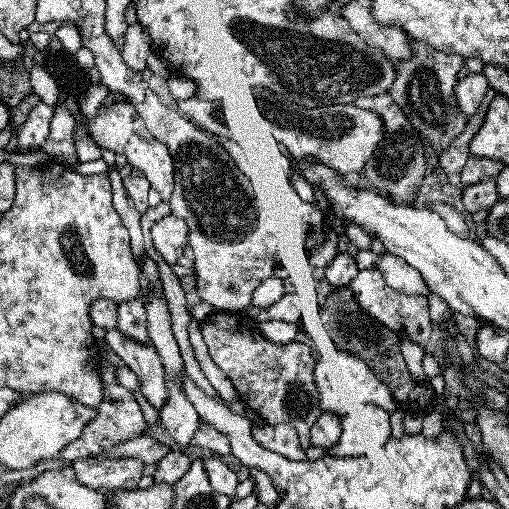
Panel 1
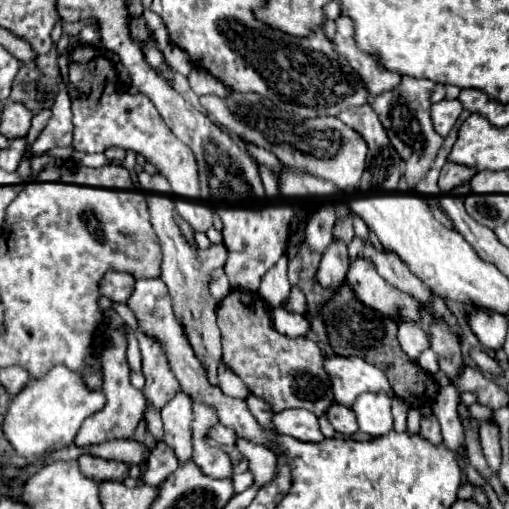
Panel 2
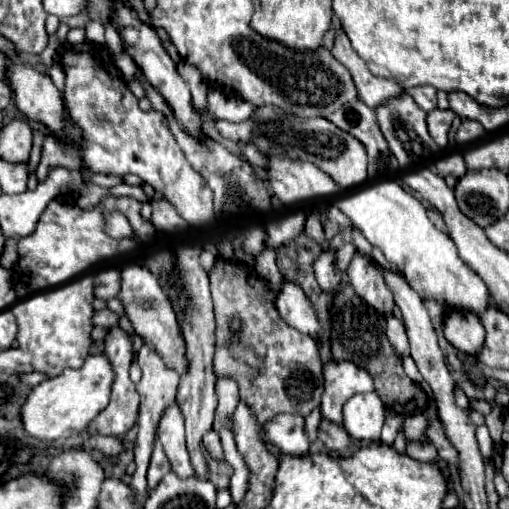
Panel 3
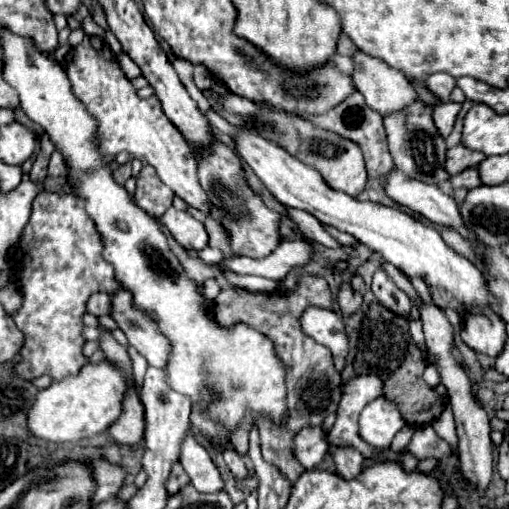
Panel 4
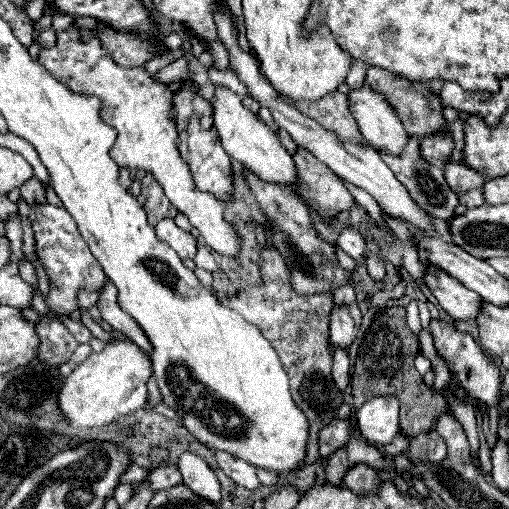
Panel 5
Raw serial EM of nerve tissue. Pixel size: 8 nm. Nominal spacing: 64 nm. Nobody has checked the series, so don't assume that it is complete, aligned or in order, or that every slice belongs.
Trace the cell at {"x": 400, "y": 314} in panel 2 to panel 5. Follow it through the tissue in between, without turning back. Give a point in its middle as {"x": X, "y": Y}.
{"x": 375, "y": 265}

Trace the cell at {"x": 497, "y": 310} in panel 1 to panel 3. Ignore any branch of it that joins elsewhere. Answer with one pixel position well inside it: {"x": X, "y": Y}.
{"x": 384, "y": 212}

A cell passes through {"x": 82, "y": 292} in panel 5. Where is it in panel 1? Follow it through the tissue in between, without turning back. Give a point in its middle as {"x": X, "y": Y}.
{"x": 103, "y": 315}

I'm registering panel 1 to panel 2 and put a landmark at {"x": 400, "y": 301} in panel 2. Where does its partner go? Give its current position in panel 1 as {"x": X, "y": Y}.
{"x": 407, "y": 310}

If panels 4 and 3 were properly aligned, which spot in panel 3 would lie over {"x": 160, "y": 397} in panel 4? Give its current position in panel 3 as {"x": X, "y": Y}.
{"x": 150, "y": 382}

